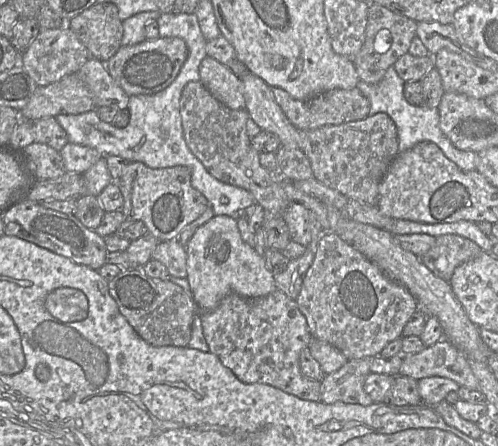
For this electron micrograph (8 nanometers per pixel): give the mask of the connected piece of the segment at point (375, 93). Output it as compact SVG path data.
M392 65L387 69L383 79L379 83L368 84L360 80L356 87L370 102L368 115L383 112L388 114L395 123L398 134L399 152L404 152L420 142L429 141L436 144L444 155L460 169L464 171L475 171L478 165L477 153L456 148L440 129L438 108L410 104L404 97L404 84L405 81L399 77Z

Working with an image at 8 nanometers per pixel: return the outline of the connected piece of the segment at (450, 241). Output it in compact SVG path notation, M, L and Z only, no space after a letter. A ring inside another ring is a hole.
M445 234L435 239L434 246L419 259L435 276L446 282L450 281L459 265L482 252L476 243L459 235Z

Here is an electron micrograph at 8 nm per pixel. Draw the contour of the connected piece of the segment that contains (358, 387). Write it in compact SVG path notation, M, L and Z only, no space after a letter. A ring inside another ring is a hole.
M373 357L349 359L341 368L325 374L321 380L321 399L323 403L354 403L370 405L371 397L364 390L364 381L370 374Z

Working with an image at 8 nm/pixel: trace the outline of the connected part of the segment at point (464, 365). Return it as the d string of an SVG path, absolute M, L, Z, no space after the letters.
M444 338L421 352L404 355L399 374L416 380L431 376L445 377L460 386L479 389L466 356Z

